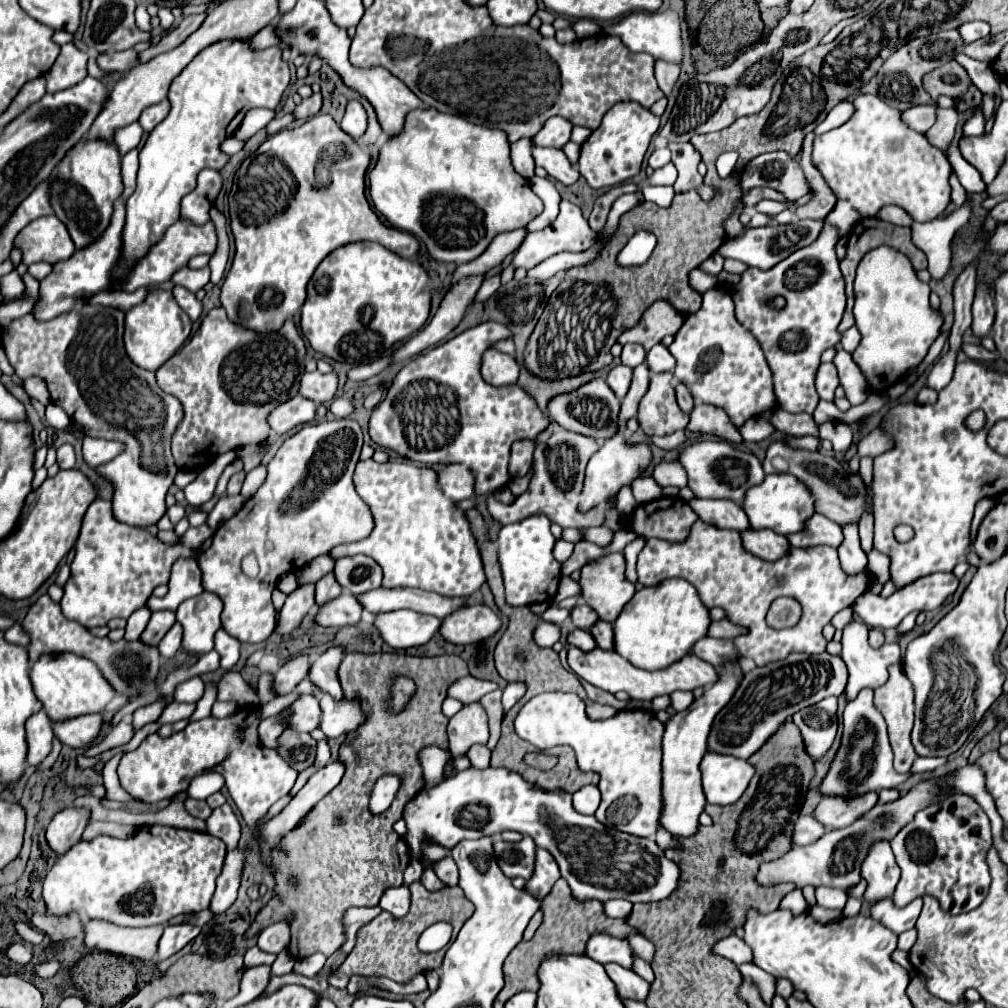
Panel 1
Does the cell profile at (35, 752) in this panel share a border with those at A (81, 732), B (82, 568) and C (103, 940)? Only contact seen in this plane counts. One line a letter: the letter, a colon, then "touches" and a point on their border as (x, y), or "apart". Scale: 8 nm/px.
A: touches (52, 729)
B: apart
C: apart

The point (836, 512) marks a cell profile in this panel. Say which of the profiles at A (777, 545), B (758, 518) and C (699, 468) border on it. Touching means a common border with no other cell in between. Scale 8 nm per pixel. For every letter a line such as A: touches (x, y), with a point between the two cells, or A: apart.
A: apart
B: touches (804, 485)
C: touches (763, 469)

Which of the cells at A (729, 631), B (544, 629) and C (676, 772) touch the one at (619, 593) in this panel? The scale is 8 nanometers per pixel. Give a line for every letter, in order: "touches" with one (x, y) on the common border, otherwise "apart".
A: apart
B: apart
C: apart

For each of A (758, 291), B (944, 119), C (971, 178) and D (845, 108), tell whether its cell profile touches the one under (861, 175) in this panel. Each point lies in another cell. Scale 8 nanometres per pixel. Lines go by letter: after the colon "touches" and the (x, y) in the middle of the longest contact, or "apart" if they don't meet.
A: touches (852, 206)
B: touches (934, 145)
C: touches (948, 162)
D: touches (839, 125)

